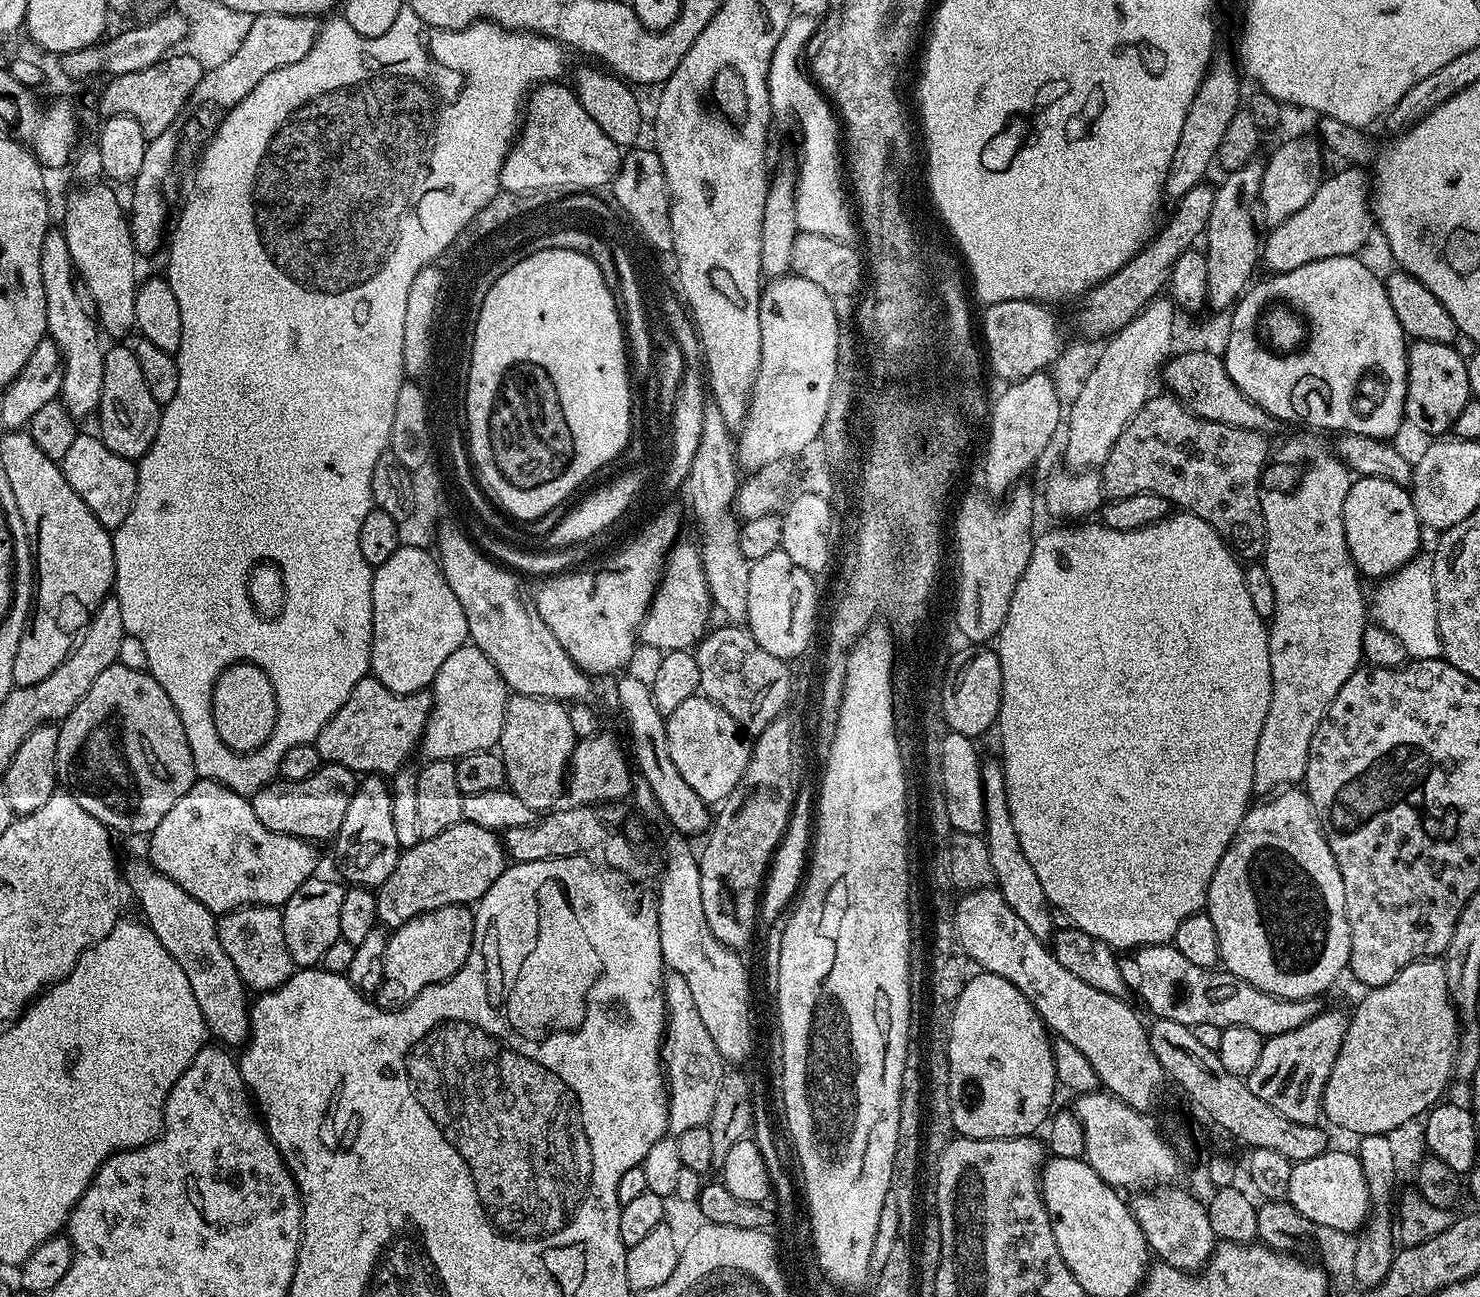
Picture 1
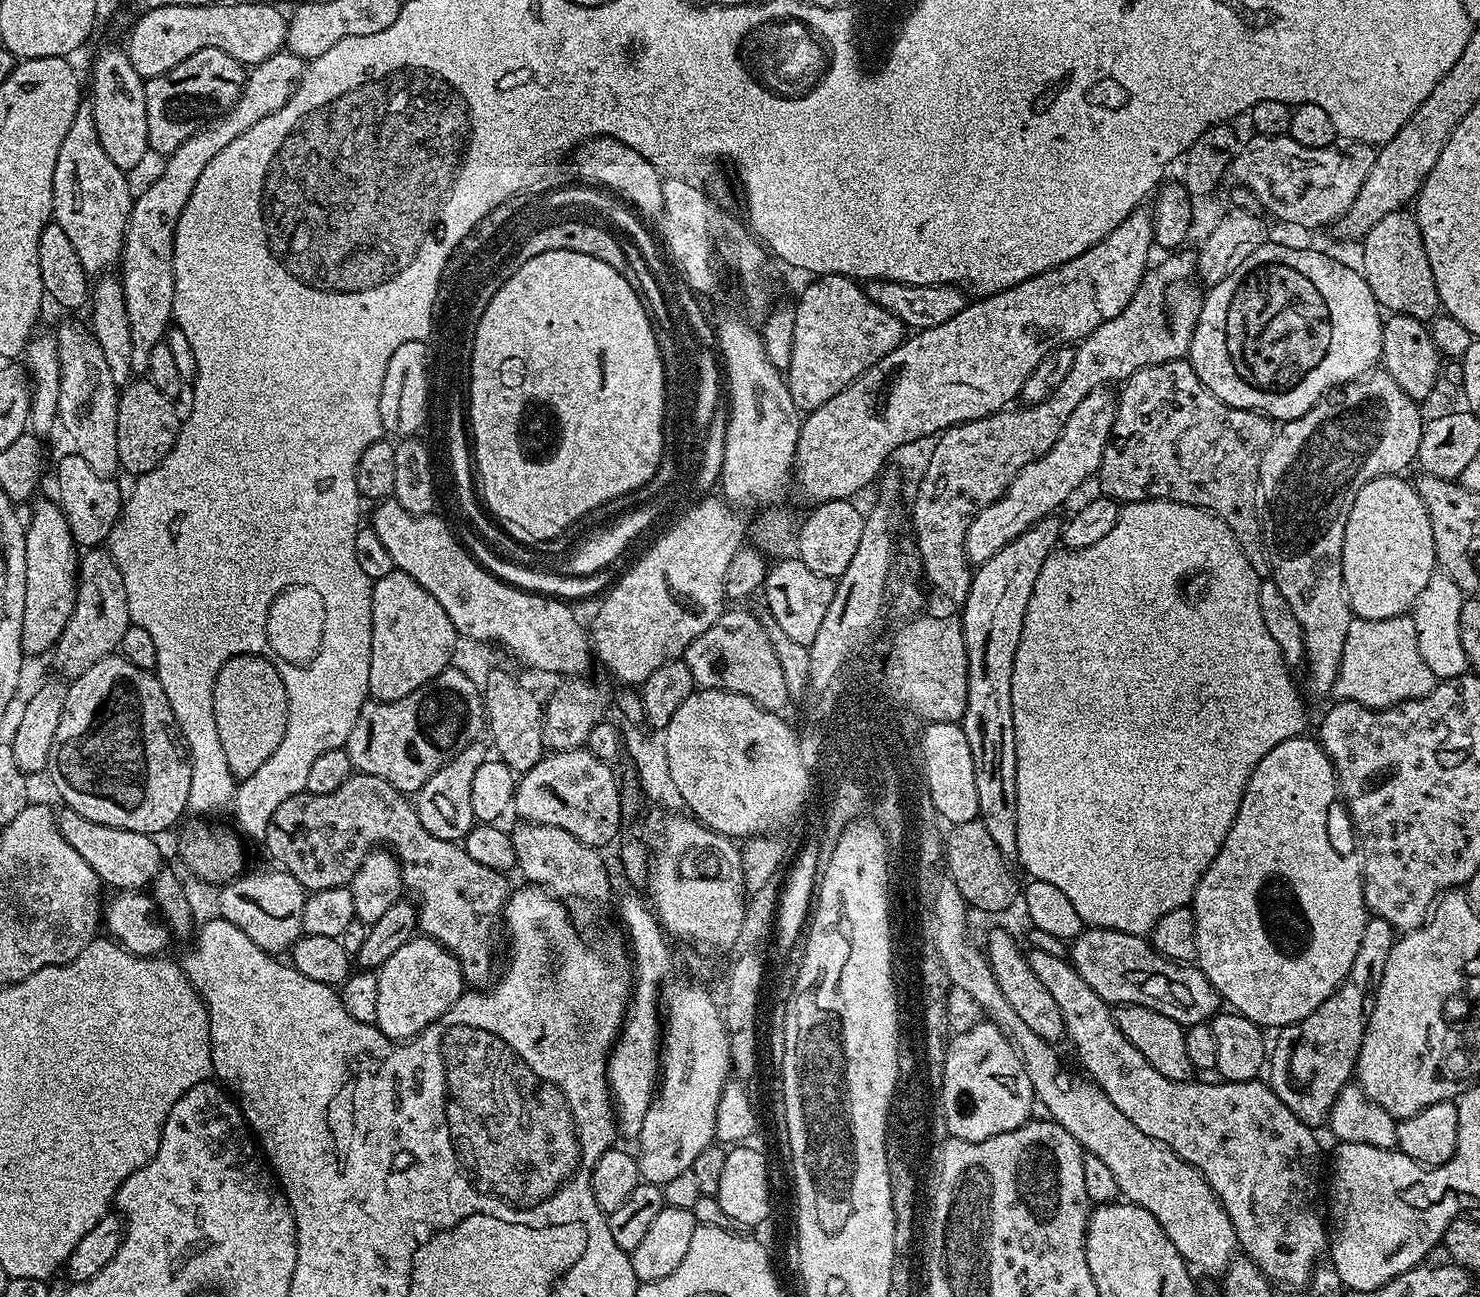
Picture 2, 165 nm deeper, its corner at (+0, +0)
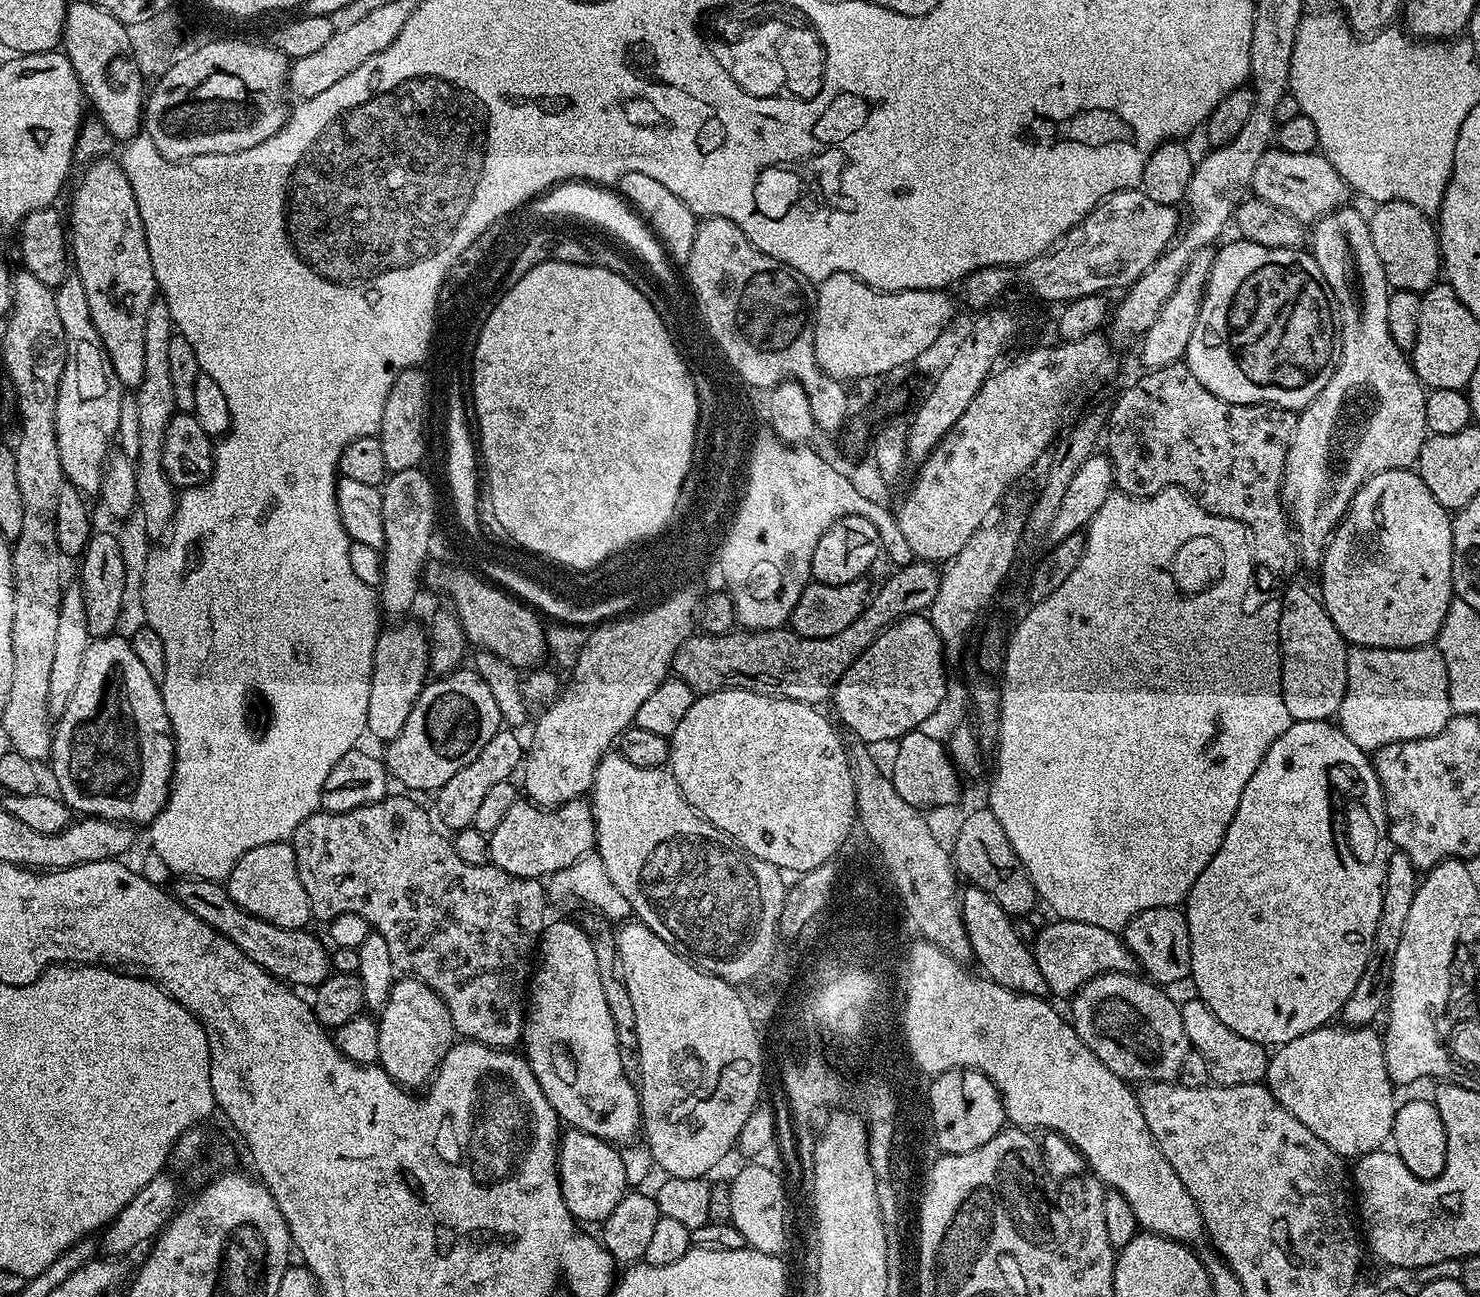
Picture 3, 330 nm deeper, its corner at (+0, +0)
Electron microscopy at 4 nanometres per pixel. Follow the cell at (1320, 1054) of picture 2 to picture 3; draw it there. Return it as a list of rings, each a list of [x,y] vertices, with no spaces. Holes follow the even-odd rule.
[[[1396,850],[1389,855],[1388,869],[1384,879],[1382,894],[1382,914],[1378,918],[1378,930],[1372,947],[1372,957],[1368,960],[1366,970],[1362,970],[1362,978],[1358,986],[1354,986],[1354,994],[1344,1003],[1342,1020],[1348,1026],[1368,1026],[1376,1015],[1385,1011],[1388,1003],[1388,987],[1392,981],[1392,963],[1394,954],[1398,954],[1398,942],[1402,942],[1402,926],[1406,926],[1406,918],[1410,915],[1410,902],[1414,902],[1418,870],[1406,858],[1406,854]]]

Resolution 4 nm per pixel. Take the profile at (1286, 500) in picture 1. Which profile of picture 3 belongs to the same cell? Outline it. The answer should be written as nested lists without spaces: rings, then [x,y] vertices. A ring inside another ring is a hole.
[[[1341,206],[1330,214],[1326,214],[1321,220],[1317,220],[1310,232],[1312,245],[1310,251],[1313,258],[1318,262],[1318,270],[1326,278],[1328,288],[1332,291],[1335,311],[1338,313],[1338,363],[1332,369],[1332,377],[1326,382],[1326,386],[1321,390],[1310,403],[1297,415],[1296,429],[1292,435],[1292,441],[1286,454],[1284,463],[1284,476],[1280,480],[1280,501],[1284,504],[1284,511],[1288,513],[1288,519],[1294,529],[1294,539],[1296,547],[1300,553],[1301,565],[1306,569],[1315,569],[1320,561],[1324,559],[1324,552],[1328,549],[1328,542],[1332,539],[1332,534],[1340,525],[1344,515],[1348,513],[1348,507],[1352,505],[1354,494],[1368,481],[1374,474],[1382,474],[1386,470],[1395,468],[1411,469],[1420,459],[1420,451],[1424,441],[1430,435],[1426,422],[1427,395],[1424,384],[1416,376],[1412,368],[1409,357],[1405,349],[1400,348],[1394,338],[1390,338],[1390,328],[1386,326],[1386,302],[1388,301],[1389,287],[1386,282],[1386,274],[1382,270],[1382,262],[1378,262],[1378,253],[1374,250],[1374,242],[1370,242],[1370,230],[1365,213],[1360,213],[1356,208]]]

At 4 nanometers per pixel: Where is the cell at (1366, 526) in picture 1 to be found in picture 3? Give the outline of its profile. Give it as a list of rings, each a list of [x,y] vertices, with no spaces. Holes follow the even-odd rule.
[[[1395,468],[1386,470],[1382,474],[1374,474],[1354,494],[1352,505],[1348,507],[1348,513],[1344,515],[1340,525],[1332,534],[1328,542],[1328,549],[1324,552],[1324,559],[1318,565],[1320,572],[1320,588],[1318,595],[1324,602],[1324,608],[1330,614],[1334,626],[1338,626],[1340,633],[1344,635],[1345,641],[1355,647],[1370,648],[1420,648],[1424,645],[1431,645],[1436,637],[1440,635],[1440,627],[1446,618],[1446,610],[1454,599],[1452,591],[1452,516],[1449,509],[1443,508],[1426,490],[1426,482],[1422,482],[1419,471],[1407,468]]]

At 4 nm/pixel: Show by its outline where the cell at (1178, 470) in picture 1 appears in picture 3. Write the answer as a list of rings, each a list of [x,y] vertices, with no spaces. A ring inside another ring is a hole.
[[[1184,362],[1154,368],[1145,371],[1143,374],[1145,376],[1141,380],[1134,381],[1117,398],[1116,405],[1112,408],[1112,416],[1110,412],[1106,420],[1106,440],[1108,436],[1106,455],[1112,461],[1114,478],[1116,479],[1115,487],[1119,491],[1125,492],[1127,496],[1153,496],[1166,487],[1180,488],[1182,491],[1187,492],[1189,496],[1199,500],[1200,505],[1210,514],[1218,514],[1222,518],[1234,518],[1247,526],[1252,541],[1252,555],[1259,567],[1261,564],[1262,567],[1269,568],[1276,576],[1294,575],[1296,568],[1301,567],[1300,553],[1296,547],[1294,529],[1288,519],[1288,513],[1284,511],[1284,504],[1280,501],[1280,480],[1284,476],[1286,454],[1296,429],[1297,413],[1271,404],[1235,404],[1234,402],[1226,402],[1222,398],[1210,394],[1210,390],[1206,390],[1206,386],[1202,386],[1202,382],[1198,382],[1198,378],[1194,378],[1194,374],[1188,369],[1187,363]]]

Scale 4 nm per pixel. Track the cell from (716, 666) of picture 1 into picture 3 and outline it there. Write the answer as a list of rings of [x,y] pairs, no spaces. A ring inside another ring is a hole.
[[[914,562],[905,568],[896,568],[893,573],[893,576],[877,592],[875,589],[874,595],[864,606],[864,613],[850,627],[838,634],[827,636],[824,640],[806,638],[799,636],[788,626],[759,630],[733,630],[721,636],[707,634],[695,636],[692,634],[684,639],[676,649],[672,659],[672,672],[682,682],[689,684],[693,693],[696,694],[717,692],[723,688],[745,688],[763,696],[781,696],[803,704],[823,705],[823,700],[827,696],[829,699],[835,693],[836,684],[842,678],[842,674],[846,674],[846,670],[850,670],[852,663],[879,638],[881,632],[889,624],[901,620],[903,616],[924,614],[931,609],[940,585],[940,572],[937,565]]]

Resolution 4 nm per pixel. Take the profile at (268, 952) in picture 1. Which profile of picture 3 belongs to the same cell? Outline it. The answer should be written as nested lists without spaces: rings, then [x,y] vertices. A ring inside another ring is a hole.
[[[291,843],[254,846],[254,850],[246,850],[230,870],[226,887],[230,898],[234,898],[242,910],[274,926],[303,929],[307,925],[304,923],[313,919],[312,904],[306,898],[306,890],[302,890]]]

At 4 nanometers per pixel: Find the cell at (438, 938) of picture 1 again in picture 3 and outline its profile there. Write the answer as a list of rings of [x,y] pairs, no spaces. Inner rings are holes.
[[[413,976],[397,979],[393,983],[384,1007],[378,1012],[379,1067],[384,1068],[386,1074],[390,1074],[390,1078],[394,1078],[397,1084],[402,1084],[409,1090],[416,1090],[419,1084],[427,1085],[435,1076],[442,1058],[453,1043],[454,1029],[446,1002],[442,1002],[442,998],[430,986],[426,986],[421,980],[415,980]]]

